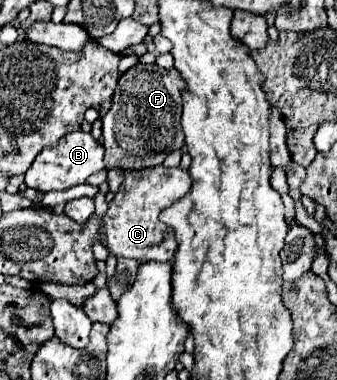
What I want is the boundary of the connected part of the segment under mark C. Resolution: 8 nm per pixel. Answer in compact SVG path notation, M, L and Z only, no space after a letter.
M155 166L151 170L125 172L125 180L115 198L109 202L107 214L103 216L109 250L115 256L135 258L139 262L149 262L149 260L171 262L177 250L177 242L173 230L159 220L159 212L171 206L183 194L187 194L187 190L191 190L191 178L189 172L179 166L177 168Z

